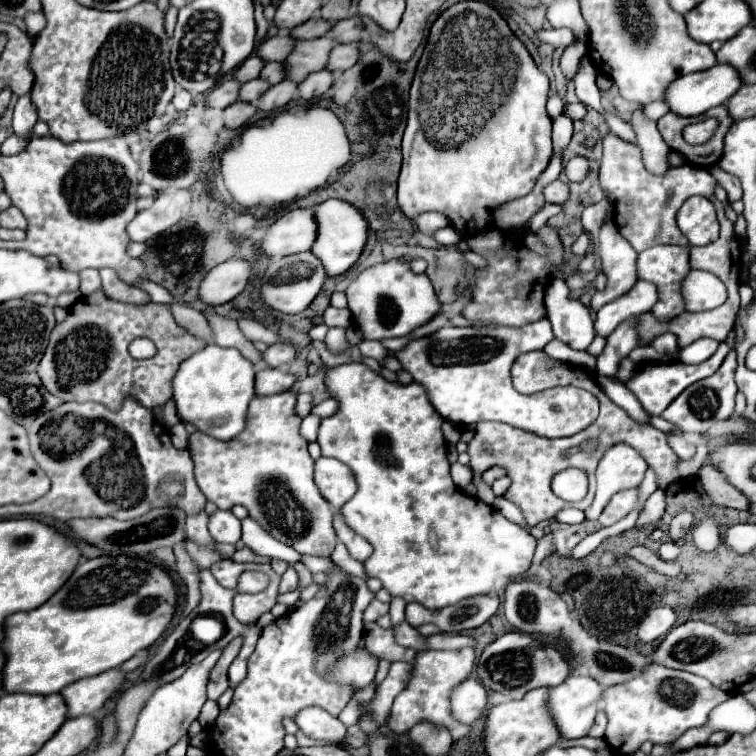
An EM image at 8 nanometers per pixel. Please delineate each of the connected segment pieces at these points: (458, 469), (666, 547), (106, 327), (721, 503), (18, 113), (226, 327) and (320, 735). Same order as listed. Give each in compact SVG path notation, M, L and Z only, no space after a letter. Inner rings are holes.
M456 462L456 464L452 464L452 478L454 478L456 486L464 488L466 484L472 482L472 470L468 466L462 466L460 462Z
M672 541L664 542L659 550L660 557L665 561L673 561L680 554L680 546Z
M96 290L76 300L68 308L66 320L54 326L48 348L38 364L38 376L44 388L64 402L100 402L116 410L124 396L130 394L144 406L154 408L172 398L170 382L176 366L204 346L202 338L178 326L168 304L128 304L110 298L104 290ZM140 336L150 338L158 352L148 360L132 362L128 344Z
M712 466L702 468L702 486L714 506L748 510L746 498L734 486L728 486L728 482L724 482L724 476L718 470L712 470Z
M30 94L20 96L14 108L14 132L20 136L26 132L32 132L32 126L36 124L36 120L38 120L38 114L36 114L36 106Z
M208 314L206 318L208 318L208 324L214 330L216 344L238 348L242 352L242 356L248 358L254 364L262 362L262 352L258 352L254 348L254 344L240 332L240 328L234 320L228 320L228 318L222 318L222 316L216 316L216 314Z
M318 706L300 710L296 714L296 724L308 738L320 740L320 742L338 744L346 736L346 726L336 716L328 714L326 710L322 710Z

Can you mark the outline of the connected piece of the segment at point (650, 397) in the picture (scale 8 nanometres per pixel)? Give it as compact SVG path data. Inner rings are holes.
M720 344L718 352L714 356L710 356L708 360L704 360L702 364L684 364L680 360L672 360L672 362L642 362L642 364L638 364L638 370L634 372L634 376L626 382L626 388L636 394L636 398L642 402L644 408L648 408L650 414L662 414L666 410L666 406L684 388L688 388L690 384L694 384L694 382L698 382L702 378L712 376L720 368L720 364L724 362L728 352L730 352L730 346L728 344Z

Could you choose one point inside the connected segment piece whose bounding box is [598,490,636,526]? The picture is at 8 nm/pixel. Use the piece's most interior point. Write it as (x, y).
(621, 504)

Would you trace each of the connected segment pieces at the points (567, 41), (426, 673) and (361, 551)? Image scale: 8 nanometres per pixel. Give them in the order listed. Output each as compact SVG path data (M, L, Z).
M560 28L560 30L540 30L538 38L542 42L548 42L554 48L562 48L562 50L566 50L574 42L574 34L570 30L566 30L566 28Z
M460 648L460 650L424 650L416 654L414 660L414 672L408 688L400 692L392 704L392 718L388 722L388 728L396 734L406 734L416 722L430 720L434 724L446 726L452 732L452 738L464 738L470 728L464 724L458 724L450 714L450 690L452 686L460 684L464 678L470 676L474 670L474 650L472 648Z
M340 514L334 516L334 530L338 534L338 540L342 540L346 544L346 548L354 560L366 562L372 556L372 546L364 538L360 538L352 530L348 530L348 526L344 526L344 520L340 518Z

